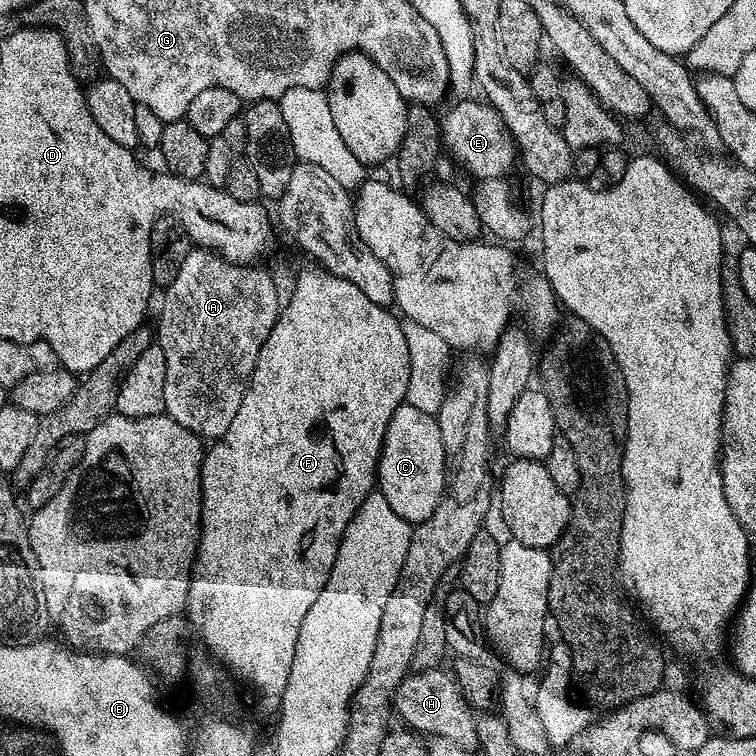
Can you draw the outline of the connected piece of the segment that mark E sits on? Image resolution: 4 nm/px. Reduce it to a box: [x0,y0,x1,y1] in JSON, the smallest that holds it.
[439,99,518,181]

